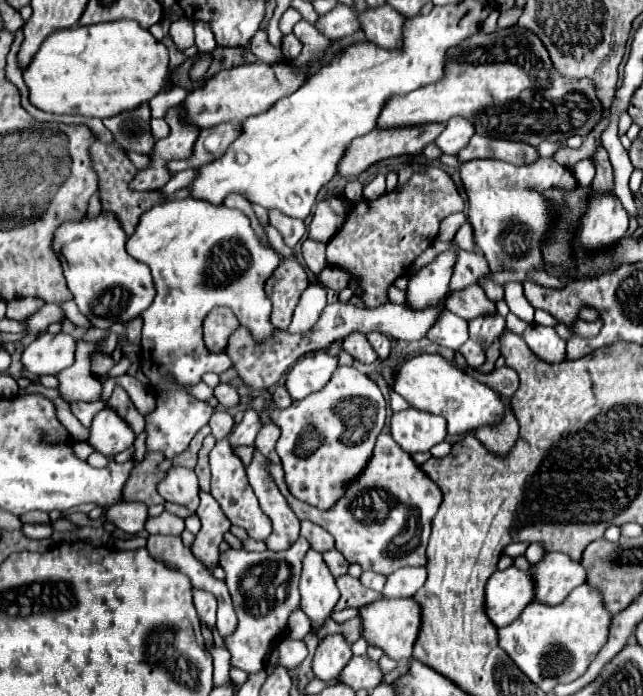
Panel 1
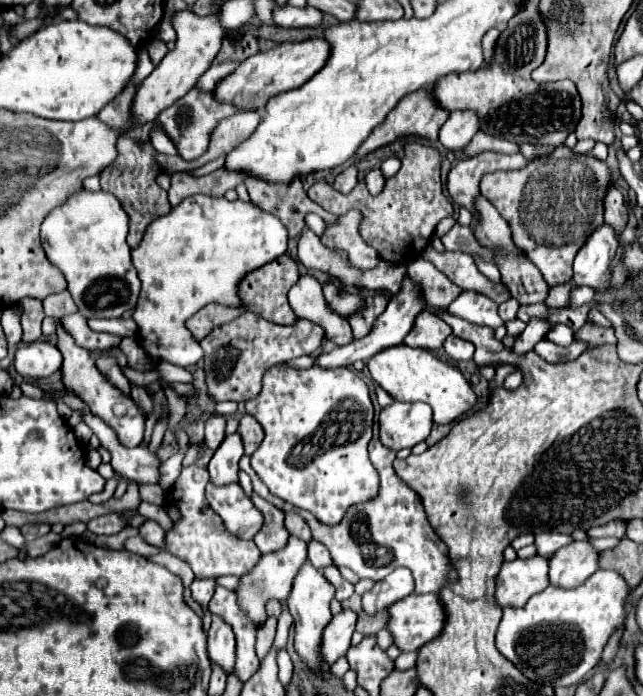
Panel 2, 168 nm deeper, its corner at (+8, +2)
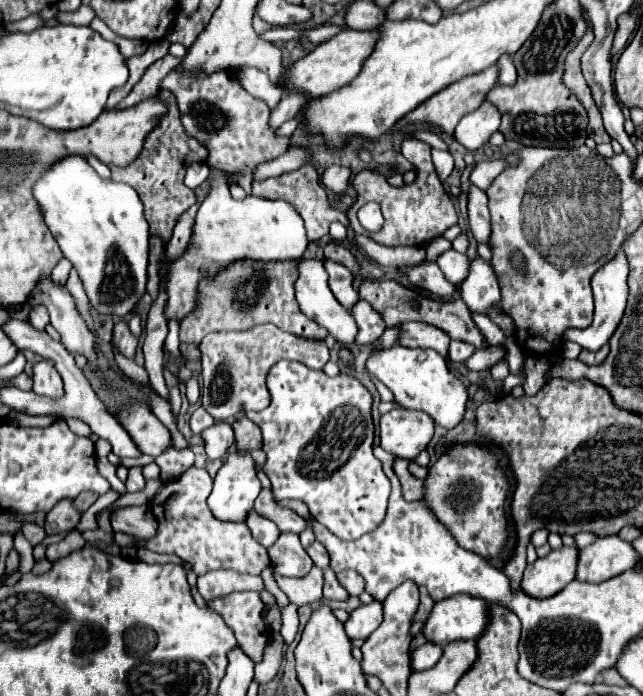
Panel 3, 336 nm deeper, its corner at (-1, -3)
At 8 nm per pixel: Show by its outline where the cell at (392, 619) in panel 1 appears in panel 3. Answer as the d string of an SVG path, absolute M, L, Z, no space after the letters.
M455 594L435 604L425 626L425 636L435 644L445 646L453 640L479 638L489 622L487 600L469 594Z

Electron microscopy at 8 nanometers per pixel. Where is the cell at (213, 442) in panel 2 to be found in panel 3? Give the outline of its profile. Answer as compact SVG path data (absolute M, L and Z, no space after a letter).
M215 422L211 428L201 432L205 442L205 452L209 458L223 458L227 450L233 446L233 428L229 422Z

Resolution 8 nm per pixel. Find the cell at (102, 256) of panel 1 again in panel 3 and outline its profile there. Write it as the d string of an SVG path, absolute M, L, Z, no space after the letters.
M65 156L63 162L51 164L51 168L35 182L33 196L43 210L43 218L53 238L57 240L63 256L73 264L83 280L85 292L93 308L101 314L127 316L139 298L145 294L147 282L147 254L149 254L149 224L143 216L143 204L137 192L121 182L103 180L83 156Z

